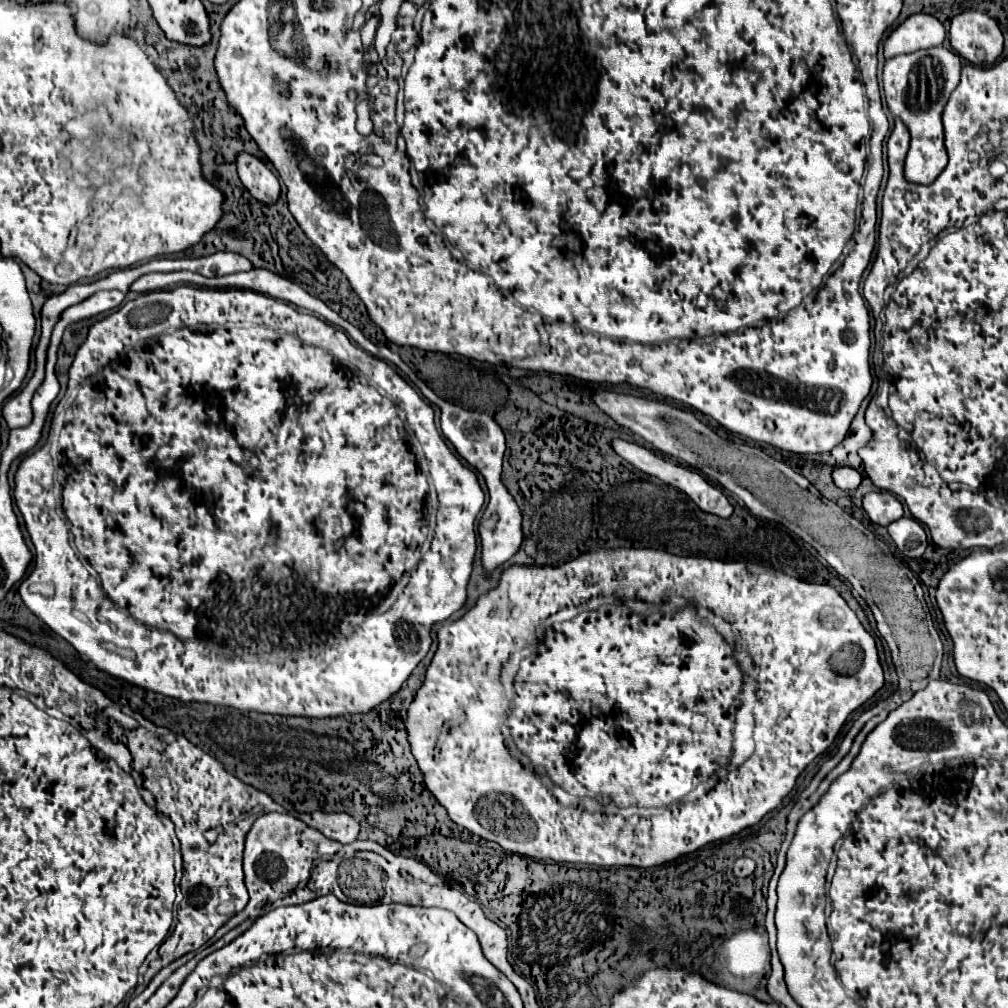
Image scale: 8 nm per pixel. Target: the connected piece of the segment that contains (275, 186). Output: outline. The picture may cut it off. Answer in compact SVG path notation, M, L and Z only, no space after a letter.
M243 152L237 156L237 172L243 186L251 192L253 198L271 206L281 196L281 186L275 174L255 156Z

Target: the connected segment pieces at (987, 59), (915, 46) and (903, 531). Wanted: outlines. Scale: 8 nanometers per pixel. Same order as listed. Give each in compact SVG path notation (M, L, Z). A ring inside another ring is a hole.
M961 12L951 20L949 40L953 50L977 66L993 64L1003 50L1003 34L993 18L983 12Z
M911 14L885 40L885 58L943 44L945 26L931 14Z
M899 518L889 524L889 536L905 558L921 558L927 550L927 534L915 518Z

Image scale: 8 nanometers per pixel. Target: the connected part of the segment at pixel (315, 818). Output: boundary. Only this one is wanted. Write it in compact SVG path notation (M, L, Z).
M315 812L315 814L307 816L305 822L309 826L315 826L327 838L343 842L343 844L353 842L357 838L357 834L359 834L359 822L353 816L345 814L345 812L339 812L339 814Z

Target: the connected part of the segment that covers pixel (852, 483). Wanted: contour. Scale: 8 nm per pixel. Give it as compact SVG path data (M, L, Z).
M849 466L835 468L833 470L833 482L841 490L855 490L861 484L861 474L855 468L849 468Z

